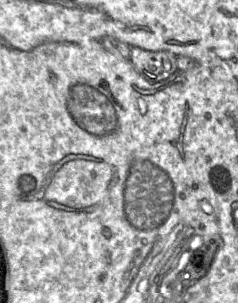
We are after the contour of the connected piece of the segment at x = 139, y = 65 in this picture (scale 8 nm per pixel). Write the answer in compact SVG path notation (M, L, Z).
M131 47L130 62L139 75L151 82L167 80L177 72L176 56L168 51Z

